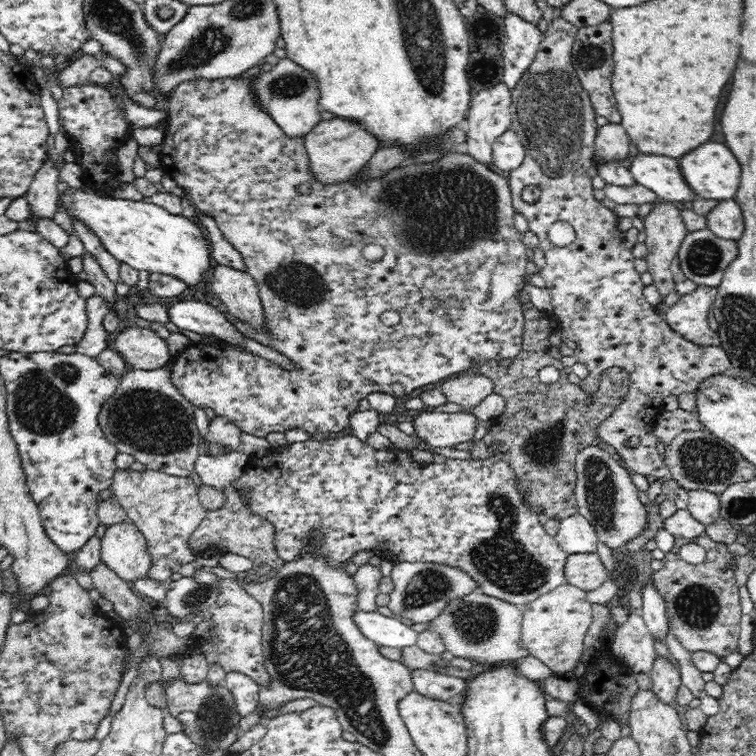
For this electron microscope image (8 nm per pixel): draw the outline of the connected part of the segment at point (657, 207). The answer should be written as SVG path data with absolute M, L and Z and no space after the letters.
M660 200L651 209L650 213L643 219L646 232L645 246L648 249L648 254L645 256L647 261L647 271L652 275L653 284L659 288L662 300L665 296L675 290L675 283L672 279L670 271L670 262L674 260L681 248L682 242L688 234L688 229L682 221L680 210L670 201Z

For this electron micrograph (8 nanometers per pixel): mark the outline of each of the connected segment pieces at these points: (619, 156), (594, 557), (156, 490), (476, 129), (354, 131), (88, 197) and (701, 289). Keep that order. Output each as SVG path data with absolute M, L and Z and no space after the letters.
M621 123L600 126L595 138L595 156L599 162L621 162L628 156L630 137Z
M576 553L567 555L564 576L568 584L586 593L599 588L607 580L608 572L598 553Z
M118 469L110 490L124 507L128 520L146 537L147 551L151 556L148 577L164 582L186 564L195 561L188 539L206 518L207 510L199 500L196 484L189 477L170 476L158 470L134 472Z
M495 82L488 90L481 90L472 95L472 102L466 114L466 120L463 125L465 126L466 142L463 145L463 150L470 156L474 157L482 165L492 163L492 147L494 141L502 136L511 128L511 115L512 115L512 91L506 87L506 83Z
M325 116L308 134L304 135L304 146L310 161L310 171L316 181L334 184L356 176L366 166L366 162L380 148L380 142L374 134L366 130L364 124L352 122L336 116Z
M88 187L86 190L68 188L59 198L71 220L84 221L84 225L100 237L106 251L137 271L173 276L185 282L188 287L196 286L211 272L213 249L210 238L204 237L204 231L197 220L168 212L148 200L100 196Z
M698 285L691 293L680 296L663 318L682 338L703 348L718 346L721 344L719 334L708 325L708 312L717 294L716 287Z

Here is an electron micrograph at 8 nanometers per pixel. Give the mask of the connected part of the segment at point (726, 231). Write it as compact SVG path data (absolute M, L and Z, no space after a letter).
M735 200L718 201L706 216L707 228L718 238L738 241L744 232L743 212Z

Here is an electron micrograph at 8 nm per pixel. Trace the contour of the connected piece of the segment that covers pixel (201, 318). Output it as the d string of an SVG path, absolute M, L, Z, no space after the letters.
M180 301L168 308L168 320L175 324L180 329L190 330L190 332L197 332L198 334L205 335L206 337L216 338L217 340L223 340L228 345L237 345L249 350L252 355L259 356L266 360L269 360L273 367L292 370L294 363L292 359L286 355L278 352L278 350L264 345L254 339L244 337L242 333L238 333L238 329L234 327L234 323L228 319L227 312L225 310L220 311L216 307L201 301Z

